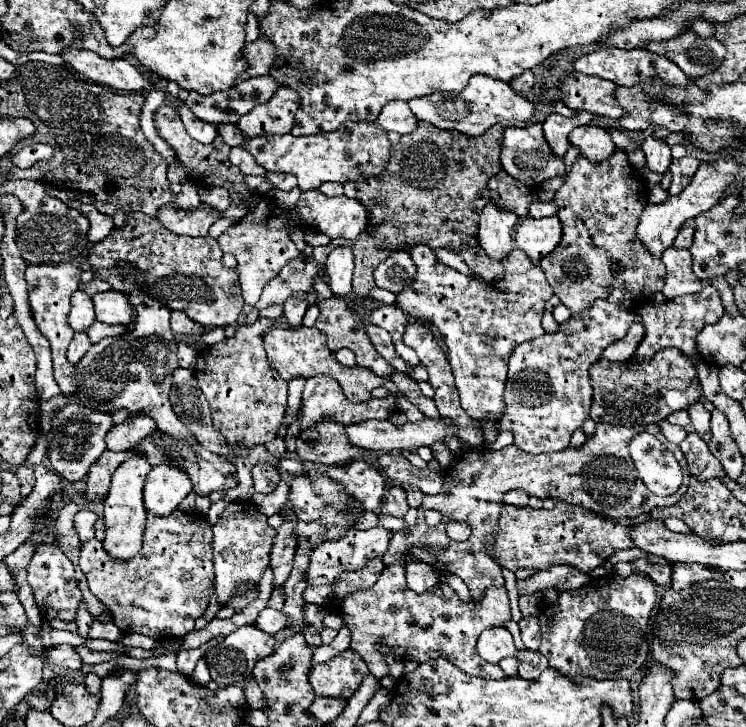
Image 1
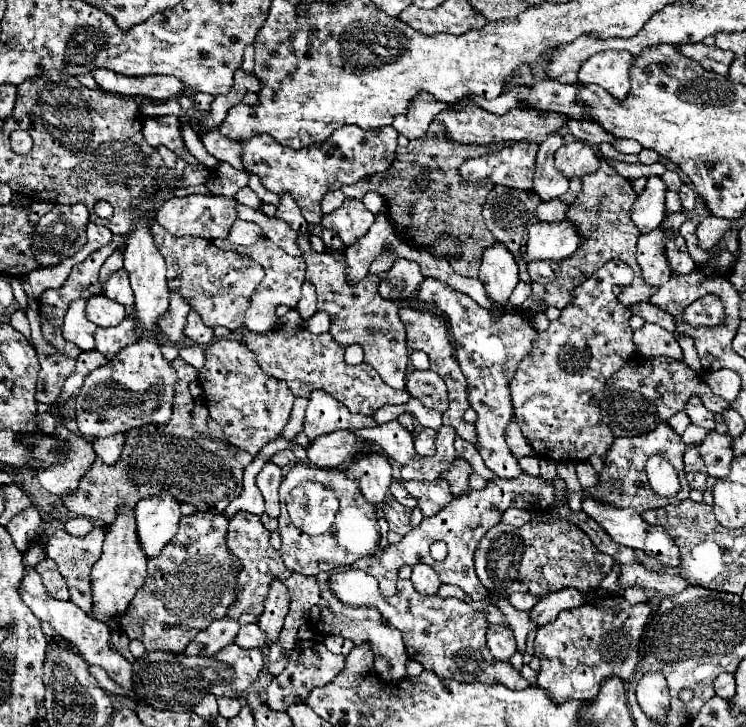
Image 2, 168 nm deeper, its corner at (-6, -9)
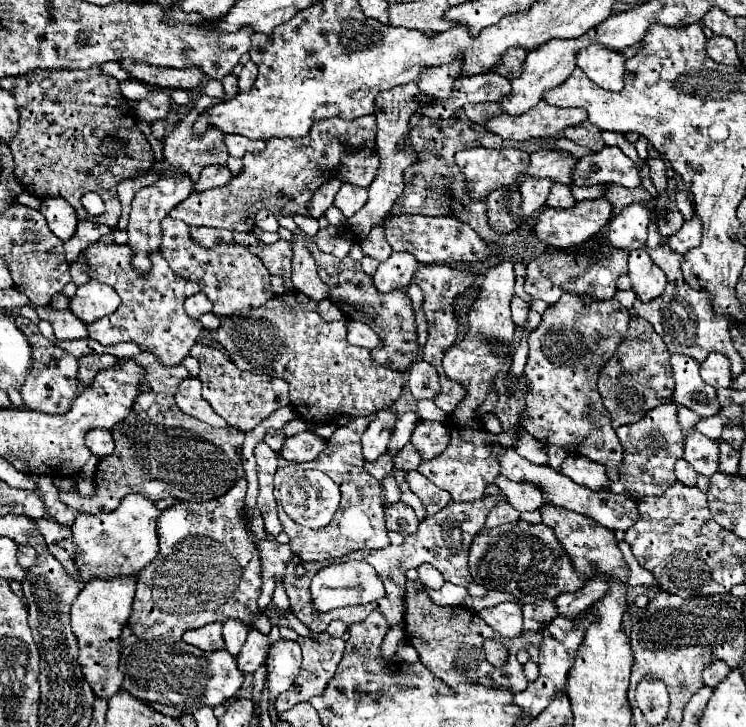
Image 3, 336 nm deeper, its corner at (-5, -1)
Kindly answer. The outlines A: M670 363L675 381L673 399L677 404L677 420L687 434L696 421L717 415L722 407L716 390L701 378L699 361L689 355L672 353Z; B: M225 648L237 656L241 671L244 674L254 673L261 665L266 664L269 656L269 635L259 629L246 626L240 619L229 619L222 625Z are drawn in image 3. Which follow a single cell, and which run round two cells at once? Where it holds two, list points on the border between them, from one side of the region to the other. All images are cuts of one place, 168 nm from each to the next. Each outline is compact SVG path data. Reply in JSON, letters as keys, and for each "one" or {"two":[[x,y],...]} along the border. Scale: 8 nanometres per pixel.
{"A":{"two":[[677,404],[686,406],[699,418]]},"B":{"two":[[251,627],[244,641],[237,655]]}}

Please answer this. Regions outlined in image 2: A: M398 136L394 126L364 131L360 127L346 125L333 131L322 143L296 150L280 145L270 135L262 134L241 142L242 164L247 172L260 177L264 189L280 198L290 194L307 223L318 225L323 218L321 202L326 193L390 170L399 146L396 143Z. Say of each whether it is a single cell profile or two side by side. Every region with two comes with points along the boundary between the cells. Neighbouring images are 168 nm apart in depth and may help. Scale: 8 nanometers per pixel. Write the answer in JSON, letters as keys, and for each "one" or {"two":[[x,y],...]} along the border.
{"A":"one"}

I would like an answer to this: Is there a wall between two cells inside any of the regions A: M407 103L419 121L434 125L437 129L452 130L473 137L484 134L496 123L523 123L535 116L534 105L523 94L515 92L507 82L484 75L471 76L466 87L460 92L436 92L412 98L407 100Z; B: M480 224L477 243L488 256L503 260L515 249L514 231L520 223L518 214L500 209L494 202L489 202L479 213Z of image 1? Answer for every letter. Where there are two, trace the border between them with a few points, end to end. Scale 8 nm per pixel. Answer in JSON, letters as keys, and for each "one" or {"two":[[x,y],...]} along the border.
{"A":"one","B":"one"}

